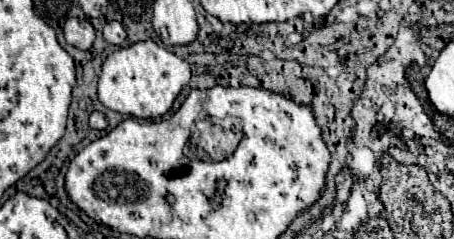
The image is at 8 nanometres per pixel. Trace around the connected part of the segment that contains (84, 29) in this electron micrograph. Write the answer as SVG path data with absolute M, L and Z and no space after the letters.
M71 19L67 21L63 31L65 31L65 41L83 51L91 49L95 41L95 29L87 19Z

